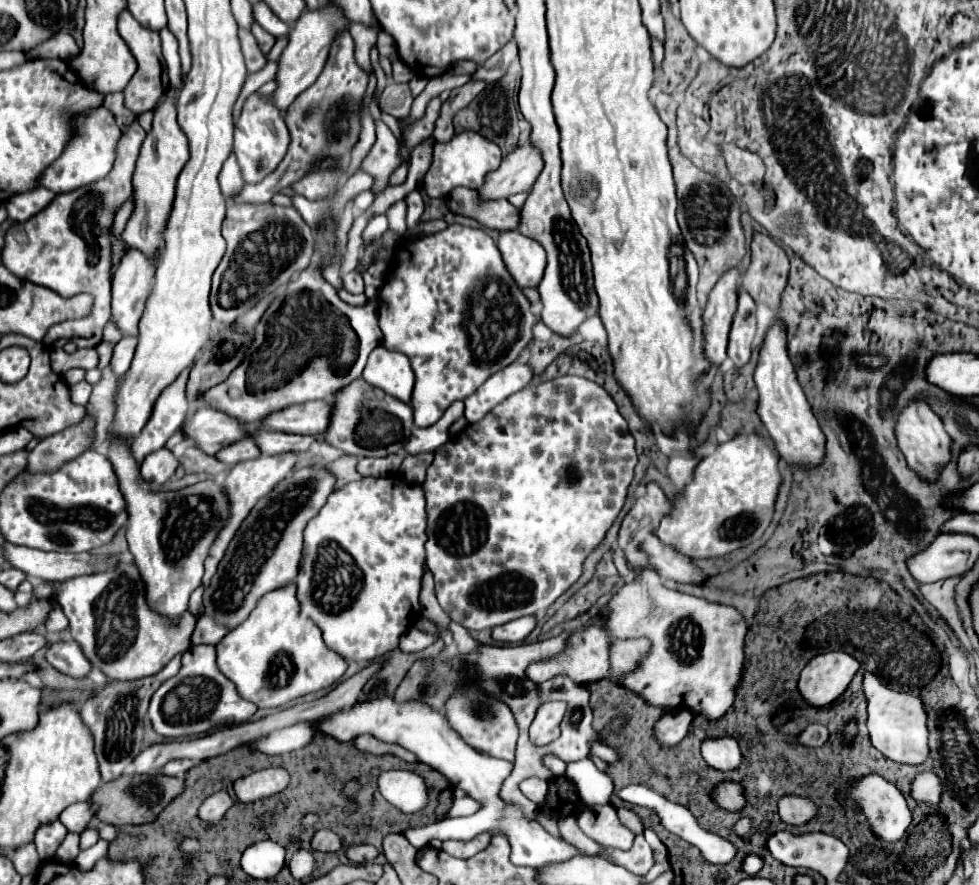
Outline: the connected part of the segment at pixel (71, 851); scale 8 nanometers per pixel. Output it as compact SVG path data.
M70 832L64 838L64 842L60 844L60 848L58 848L58 852L56 852L54 858L58 862L74 862L78 854L80 854L80 834L72 834Z

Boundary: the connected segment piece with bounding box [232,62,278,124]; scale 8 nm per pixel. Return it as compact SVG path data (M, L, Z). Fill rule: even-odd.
M268 62L262 70L258 70L258 72L246 76L246 82L244 82L244 86L242 86L242 90L240 90L240 96L238 96L238 100L236 100L236 104L234 104L234 110L232 110L234 124L238 122L238 114L242 112L242 106L244 106L244 102L248 100L248 96L254 94L262 84L274 80L276 70L278 70L278 64L276 64L276 62Z

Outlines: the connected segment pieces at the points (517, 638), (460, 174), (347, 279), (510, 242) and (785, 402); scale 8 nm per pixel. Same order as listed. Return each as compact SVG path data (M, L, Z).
M524 616L514 622L506 622L502 626L492 628L492 638L502 644L518 644L532 632L534 626L536 626L536 618Z
M478 132L456 134L450 142L434 142L432 146L432 164L424 176L424 188L430 198L446 198L454 188L478 188L484 182L484 176L494 170L502 160L502 150L498 144L482 138Z
M348 272L344 276L344 288L350 292L350 294L362 294L364 292L364 280L358 272Z
M518 230L500 232L498 250L520 288L538 286L546 268L546 252L536 240L520 234Z
M776 320L764 338L764 344L758 354L758 364L754 370L754 382L758 388L758 416L766 428L766 432L776 442L778 454L790 464L816 466L824 458L824 434L814 418L810 404L796 380L794 366L788 356L788 330L782 320Z

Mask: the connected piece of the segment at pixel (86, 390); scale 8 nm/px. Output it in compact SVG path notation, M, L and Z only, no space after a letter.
M82 380L82 382L74 384L74 386L70 388L70 392L72 392L72 402L86 406L86 402L88 402L88 398L90 398L90 392L92 392L92 386L90 386L86 380Z

